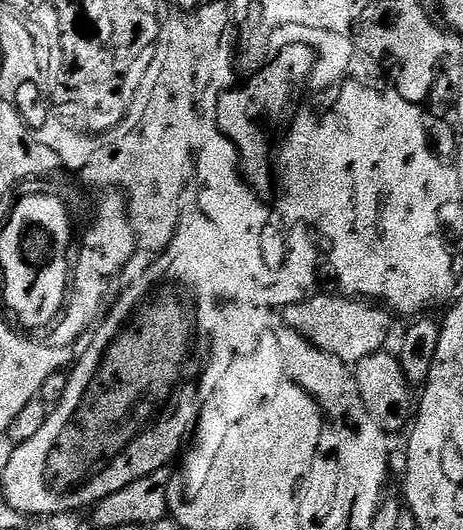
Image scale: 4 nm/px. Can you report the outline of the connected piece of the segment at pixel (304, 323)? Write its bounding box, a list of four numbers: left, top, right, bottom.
[283,293,390,365]

